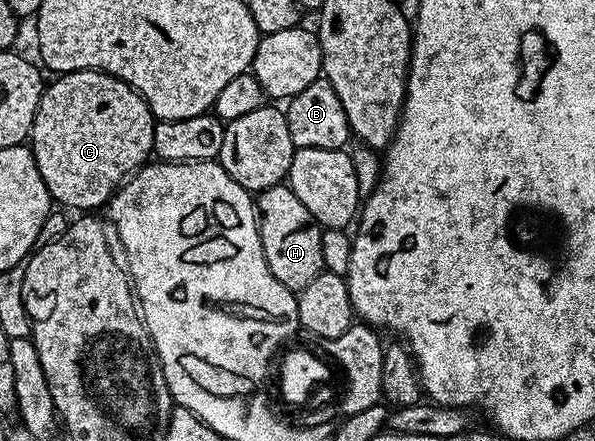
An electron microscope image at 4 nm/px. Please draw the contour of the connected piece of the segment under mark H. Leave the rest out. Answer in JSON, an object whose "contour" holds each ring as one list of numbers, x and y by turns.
{"contour":[[288,183,276,184,256,193,255,207,257,229,261,235,263,254,267,258,271,274,295,294,301,293,325,267,321,225,313,217,311,210,307,210,307,206,303,206,303,202,295,198]]}

